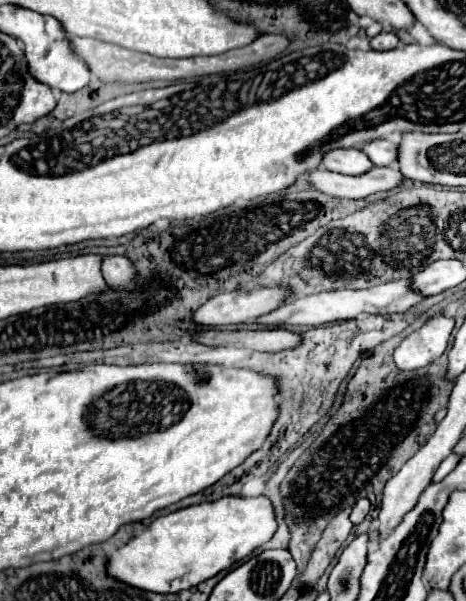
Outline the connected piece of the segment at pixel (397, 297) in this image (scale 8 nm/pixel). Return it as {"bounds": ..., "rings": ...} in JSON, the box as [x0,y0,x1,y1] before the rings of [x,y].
{"bounds":[255,280,425,326],"rings":[[[395,280],[381,286],[373,286],[367,290],[335,290],[335,292],[321,292],[307,298],[299,298],[293,302],[281,304],[277,310],[261,316],[255,320],[257,324],[265,326],[323,326],[337,320],[351,320],[359,314],[397,314],[407,312],[415,304],[419,304],[425,296],[411,288],[411,280]]]}

